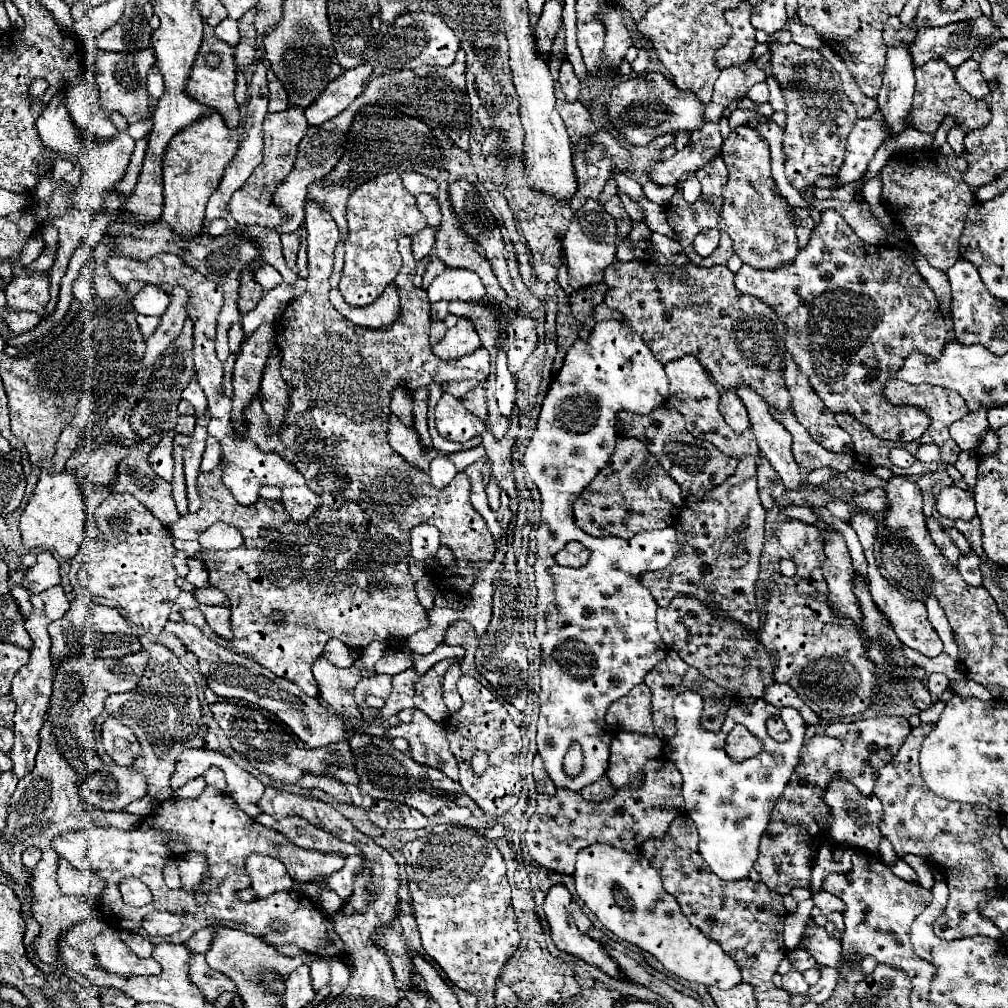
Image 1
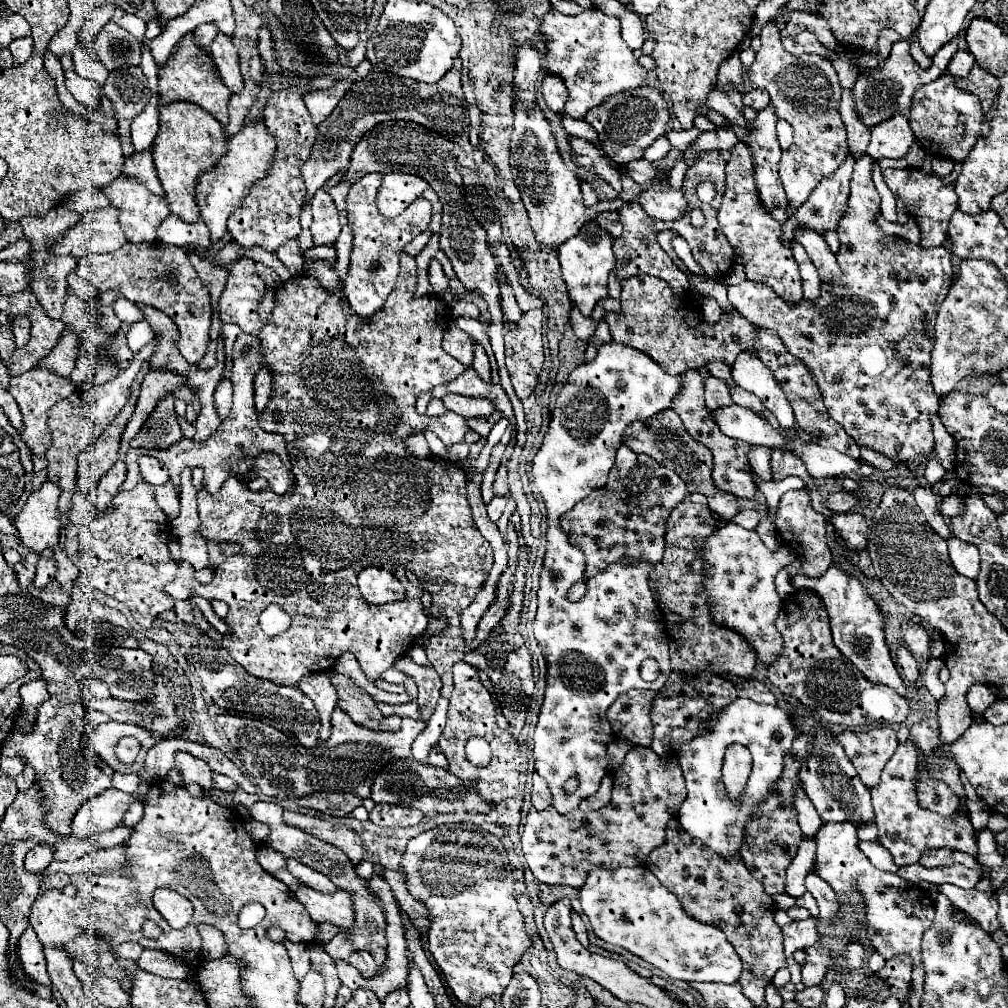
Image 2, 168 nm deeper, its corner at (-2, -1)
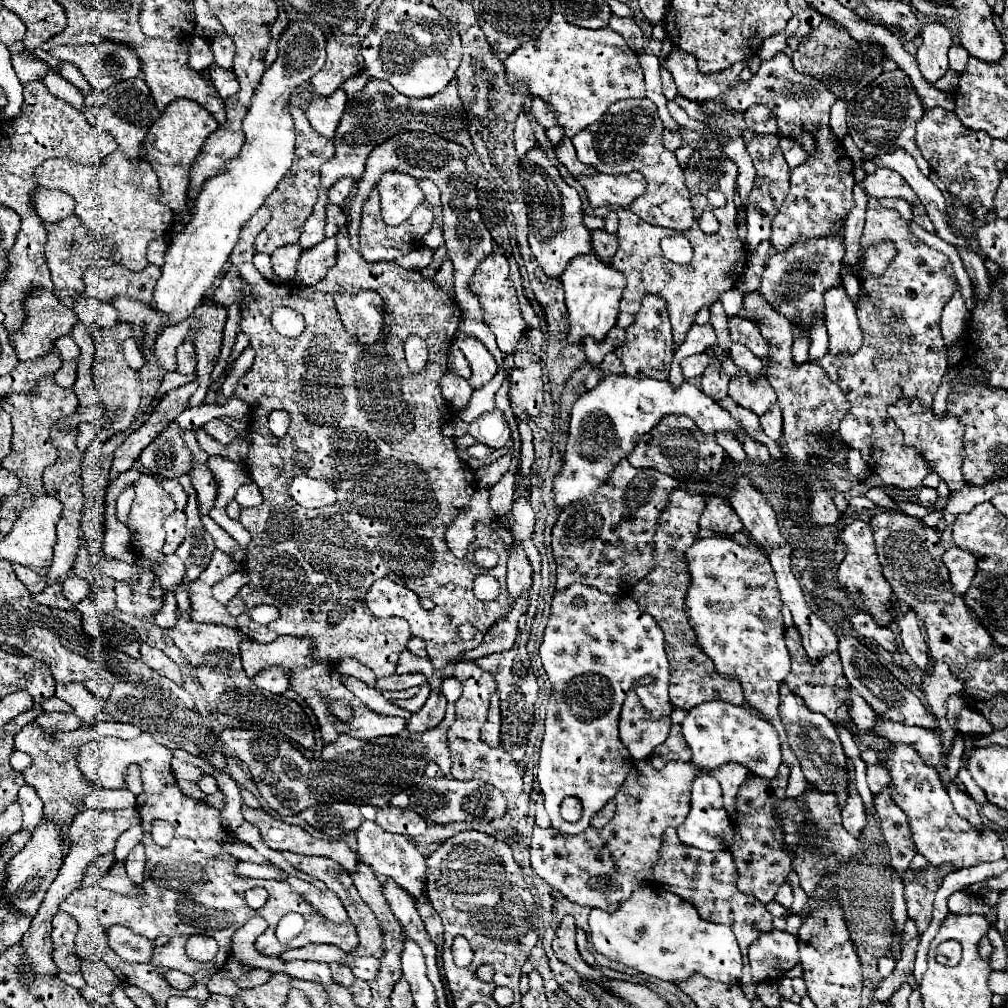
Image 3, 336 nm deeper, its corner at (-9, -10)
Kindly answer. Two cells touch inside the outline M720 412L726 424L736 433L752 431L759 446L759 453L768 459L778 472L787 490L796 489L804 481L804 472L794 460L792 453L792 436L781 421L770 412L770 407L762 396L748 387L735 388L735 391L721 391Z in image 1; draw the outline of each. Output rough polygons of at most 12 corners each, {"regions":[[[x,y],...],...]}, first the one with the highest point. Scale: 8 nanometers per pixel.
{"regions":[[[735,388],[759,453],[787,490],[804,481],[792,436],[762,396]],[[721,391],[720,412],[736,433],[751,431],[744,402],[735,391]]]}

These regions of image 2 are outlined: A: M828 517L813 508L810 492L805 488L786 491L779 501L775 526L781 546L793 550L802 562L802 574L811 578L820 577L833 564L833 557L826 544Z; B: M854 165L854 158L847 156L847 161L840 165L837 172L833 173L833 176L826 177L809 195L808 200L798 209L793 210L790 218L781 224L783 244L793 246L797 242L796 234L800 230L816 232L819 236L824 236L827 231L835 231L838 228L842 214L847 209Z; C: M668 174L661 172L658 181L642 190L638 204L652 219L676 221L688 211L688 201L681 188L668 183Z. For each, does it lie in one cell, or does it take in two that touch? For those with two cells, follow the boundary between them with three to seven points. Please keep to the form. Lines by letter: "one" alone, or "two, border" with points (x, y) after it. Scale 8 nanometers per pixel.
A: one
B: one
C: one

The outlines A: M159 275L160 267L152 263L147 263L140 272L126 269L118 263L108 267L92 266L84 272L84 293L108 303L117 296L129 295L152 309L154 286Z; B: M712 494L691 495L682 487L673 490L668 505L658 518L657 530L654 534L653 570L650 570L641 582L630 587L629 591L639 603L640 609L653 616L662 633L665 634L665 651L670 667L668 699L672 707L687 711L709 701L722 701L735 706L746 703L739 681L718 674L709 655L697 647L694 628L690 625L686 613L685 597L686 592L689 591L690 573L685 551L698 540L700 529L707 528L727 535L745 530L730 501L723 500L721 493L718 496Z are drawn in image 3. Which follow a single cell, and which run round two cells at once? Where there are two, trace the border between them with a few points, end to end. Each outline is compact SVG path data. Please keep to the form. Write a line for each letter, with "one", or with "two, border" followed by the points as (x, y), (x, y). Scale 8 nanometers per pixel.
A: one
B: two, border (706, 495), (705, 507), (698, 519), (698, 526), (700, 528)

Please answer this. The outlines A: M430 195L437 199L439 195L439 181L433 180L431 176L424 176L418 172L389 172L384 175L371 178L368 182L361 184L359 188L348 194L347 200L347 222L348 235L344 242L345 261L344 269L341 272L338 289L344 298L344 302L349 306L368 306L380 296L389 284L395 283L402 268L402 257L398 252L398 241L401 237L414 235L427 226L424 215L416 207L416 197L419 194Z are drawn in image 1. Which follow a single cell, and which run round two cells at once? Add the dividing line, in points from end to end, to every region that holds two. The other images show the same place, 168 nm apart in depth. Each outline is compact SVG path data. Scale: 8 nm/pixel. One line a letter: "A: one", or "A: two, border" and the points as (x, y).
A: two, border (400, 175), (401, 183), (415, 197)

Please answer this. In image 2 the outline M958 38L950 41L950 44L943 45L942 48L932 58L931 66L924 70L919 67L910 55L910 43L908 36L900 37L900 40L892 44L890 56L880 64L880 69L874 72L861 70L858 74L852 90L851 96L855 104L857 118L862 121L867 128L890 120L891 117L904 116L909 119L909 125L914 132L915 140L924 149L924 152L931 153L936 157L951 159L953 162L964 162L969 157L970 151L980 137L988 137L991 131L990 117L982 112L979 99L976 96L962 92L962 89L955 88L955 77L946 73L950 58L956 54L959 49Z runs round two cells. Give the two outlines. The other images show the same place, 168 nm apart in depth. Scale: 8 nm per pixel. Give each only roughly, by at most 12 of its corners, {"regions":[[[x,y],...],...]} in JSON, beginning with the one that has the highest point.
{"regions":[[[908,36],[851,90],[859,121],[910,120],[914,92],[946,73],[958,38],[924,70]],[[945,73],[914,92],[924,152],[964,162],[990,117]]]}

